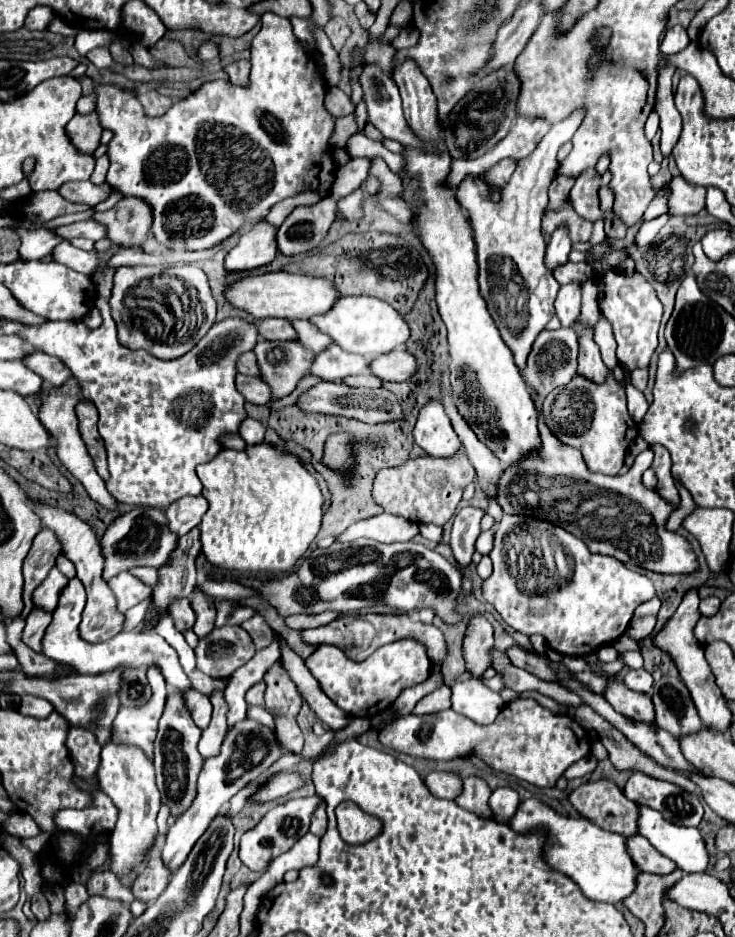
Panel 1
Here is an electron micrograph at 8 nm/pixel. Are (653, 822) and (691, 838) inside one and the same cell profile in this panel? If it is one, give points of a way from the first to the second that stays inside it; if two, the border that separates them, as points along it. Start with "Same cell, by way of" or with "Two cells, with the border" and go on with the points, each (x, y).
Same cell, by way of (647, 829), (656, 833)

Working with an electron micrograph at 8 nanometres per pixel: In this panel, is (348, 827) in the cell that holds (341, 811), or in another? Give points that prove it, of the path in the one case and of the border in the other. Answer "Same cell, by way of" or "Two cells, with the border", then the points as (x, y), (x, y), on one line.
Same cell, by way of (344, 823)

